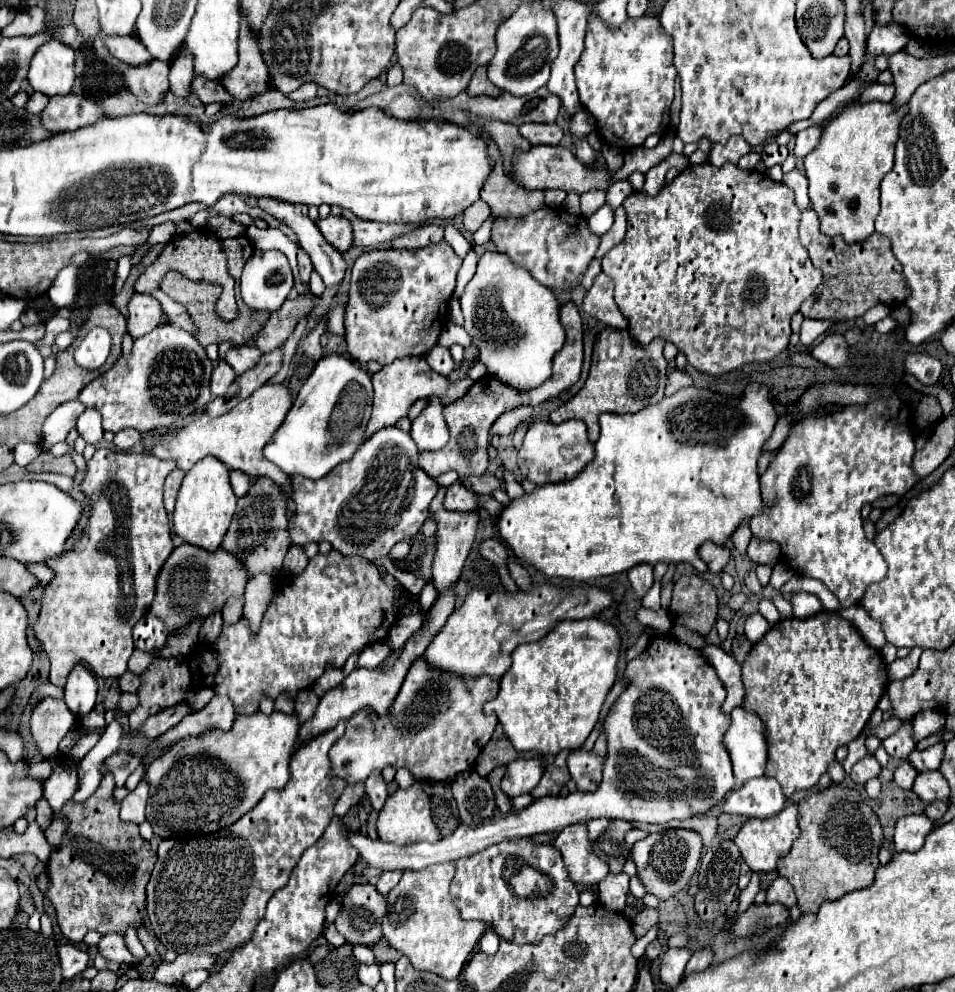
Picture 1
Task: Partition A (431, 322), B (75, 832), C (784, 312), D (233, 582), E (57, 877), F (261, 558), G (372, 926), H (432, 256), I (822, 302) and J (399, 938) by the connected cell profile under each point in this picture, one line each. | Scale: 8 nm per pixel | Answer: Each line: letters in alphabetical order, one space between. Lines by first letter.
A H
B E
C
D
F
G
I
J

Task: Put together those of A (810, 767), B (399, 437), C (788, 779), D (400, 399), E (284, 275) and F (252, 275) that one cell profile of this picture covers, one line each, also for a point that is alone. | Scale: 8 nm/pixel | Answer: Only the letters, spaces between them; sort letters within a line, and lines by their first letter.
A C
B
D
E F

